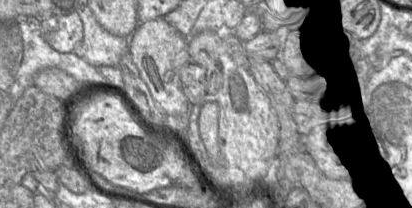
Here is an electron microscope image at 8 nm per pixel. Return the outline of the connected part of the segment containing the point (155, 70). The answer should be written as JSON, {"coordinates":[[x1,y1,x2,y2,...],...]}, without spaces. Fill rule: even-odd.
{"coordinates":[[160,17,138,25,130,36,128,51,157,105,168,116,189,114,190,103,182,91,179,76,180,69,190,62,188,37]]}

